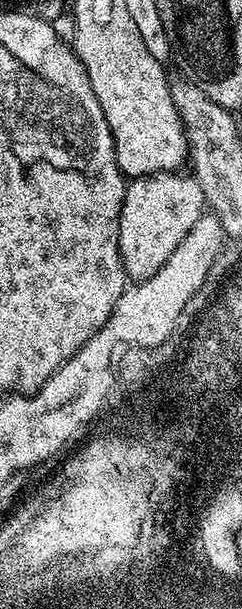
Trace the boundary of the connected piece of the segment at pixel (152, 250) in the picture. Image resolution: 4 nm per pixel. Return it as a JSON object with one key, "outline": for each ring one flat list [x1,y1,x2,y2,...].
{"outline":[[157,172,150,177,132,178,125,186,119,233,121,262,134,282,155,275,206,211,203,191,196,178,183,174]]}

